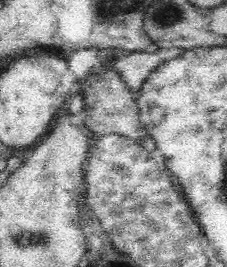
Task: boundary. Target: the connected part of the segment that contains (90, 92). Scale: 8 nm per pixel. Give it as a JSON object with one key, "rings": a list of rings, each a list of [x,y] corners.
{"rings":[[[110,57],[106,65],[101,65],[101,73],[90,72],[87,77],[81,79],[80,88],[85,91],[84,112],[86,117],[83,128],[90,131],[96,137],[107,135],[107,133],[118,133],[129,137],[129,139],[140,139],[145,137],[147,131],[141,125],[139,108],[135,93],[125,83],[120,72],[115,68],[119,61]]]}

